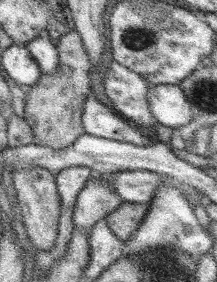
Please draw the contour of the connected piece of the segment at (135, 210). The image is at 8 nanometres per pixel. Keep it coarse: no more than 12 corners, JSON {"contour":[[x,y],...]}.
{"contour":[[123,203],[105,219],[125,242],[136,234],[149,204]]}

